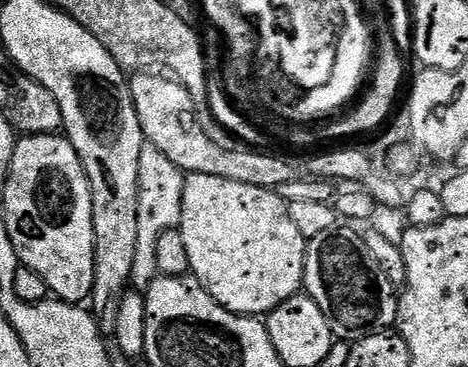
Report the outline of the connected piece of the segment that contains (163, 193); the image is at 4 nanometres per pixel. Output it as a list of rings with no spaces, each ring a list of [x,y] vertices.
[[[143,144],[140,151],[140,175],[138,176],[138,222],[136,223],[136,259],[132,262],[131,282],[139,290],[146,290],[151,281],[159,276],[156,267],[156,242],[169,229],[177,229],[182,224],[182,200],[186,177],[182,170],[172,163],[156,147]]]

